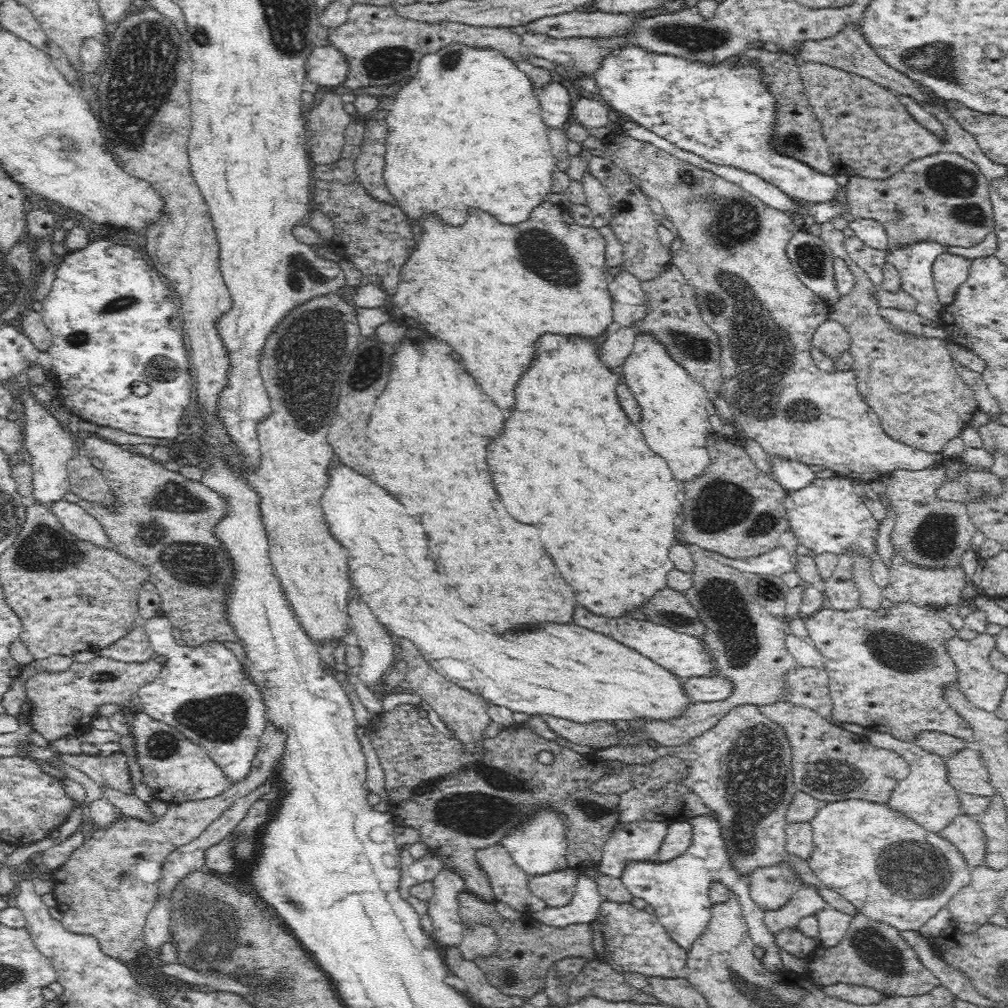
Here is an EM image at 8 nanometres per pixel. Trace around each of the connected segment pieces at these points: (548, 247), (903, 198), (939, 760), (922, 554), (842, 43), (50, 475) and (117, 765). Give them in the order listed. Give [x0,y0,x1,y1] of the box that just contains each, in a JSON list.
[[385,200,615,408],[842,152,992,248],[865,729,962,833],[880,463,977,569],[797,27,926,105],[21,391,74,506],[60,752,134,794]]

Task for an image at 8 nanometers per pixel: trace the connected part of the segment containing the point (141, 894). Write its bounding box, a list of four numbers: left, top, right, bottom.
[52,726,285,963]

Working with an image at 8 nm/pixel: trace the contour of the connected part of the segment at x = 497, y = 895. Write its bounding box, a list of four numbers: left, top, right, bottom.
[475,845,547,913]

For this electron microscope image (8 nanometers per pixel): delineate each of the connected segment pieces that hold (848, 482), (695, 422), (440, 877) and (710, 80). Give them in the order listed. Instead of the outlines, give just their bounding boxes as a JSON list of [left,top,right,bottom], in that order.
[[784,474,889,587],[622,334,713,480],[427,868,465,946],[593,45,841,203]]

